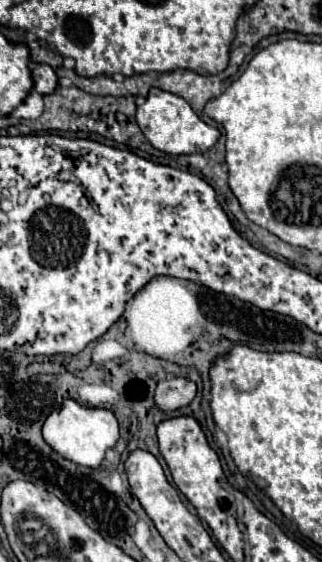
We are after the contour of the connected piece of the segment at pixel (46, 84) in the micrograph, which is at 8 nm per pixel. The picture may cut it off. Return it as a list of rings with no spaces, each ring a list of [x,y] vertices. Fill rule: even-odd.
[[[46,63],[36,65],[36,69],[32,71],[32,79],[34,79],[34,91],[40,95],[50,95],[58,87],[58,77],[54,69]]]

